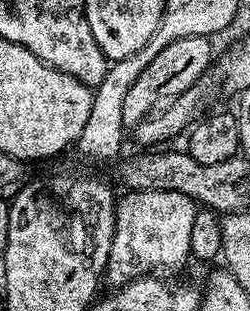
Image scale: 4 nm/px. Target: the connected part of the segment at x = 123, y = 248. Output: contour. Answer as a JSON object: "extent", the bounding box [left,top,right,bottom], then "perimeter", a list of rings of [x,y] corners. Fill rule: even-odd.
{"extent":[107,191,199,285],"perimeter":[[[129,191],[125,193],[125,196],[118,198],[115,203],[115,216],[117,215],[117,220],[113,223],[113,244],[107,247],[109,252],[109,266],[107,268],[107,275],[114,279],[114,284],[120,285],[122,283],[127,283],[131,279],[136,279],[143,275],[148,275],[150,273],[173,273],[176,267],[181,267],[185,262],[190,262],[191,256],[189,250],[191,249],[191,228],[195,222],[195,213],[199,210],[198,204],[193,202],[191,197],[187,197],[183,193],[175,193],[174,191]]]}

